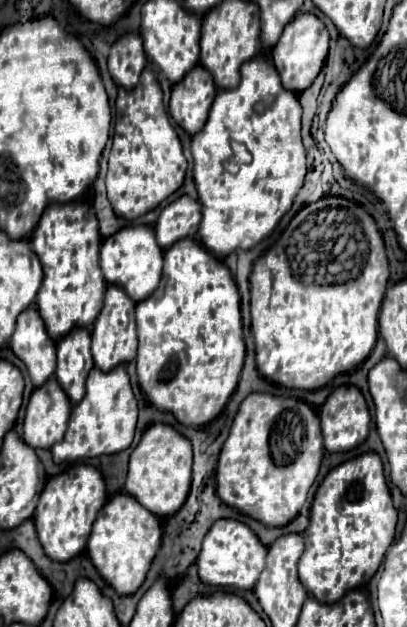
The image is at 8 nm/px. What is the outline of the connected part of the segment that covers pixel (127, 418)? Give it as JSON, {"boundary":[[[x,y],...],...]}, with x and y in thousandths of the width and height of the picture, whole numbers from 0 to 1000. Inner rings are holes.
{"boundary":[[[287,582],[273,592],[224,589],[209,611],[209,633],[179,649],[160,700],[125,713],[135,738],[189,738],[214,729],[243,729],[263,722],[292,722],[327,703],[337,678],[337,636],[322,624],[307,582]]]}

